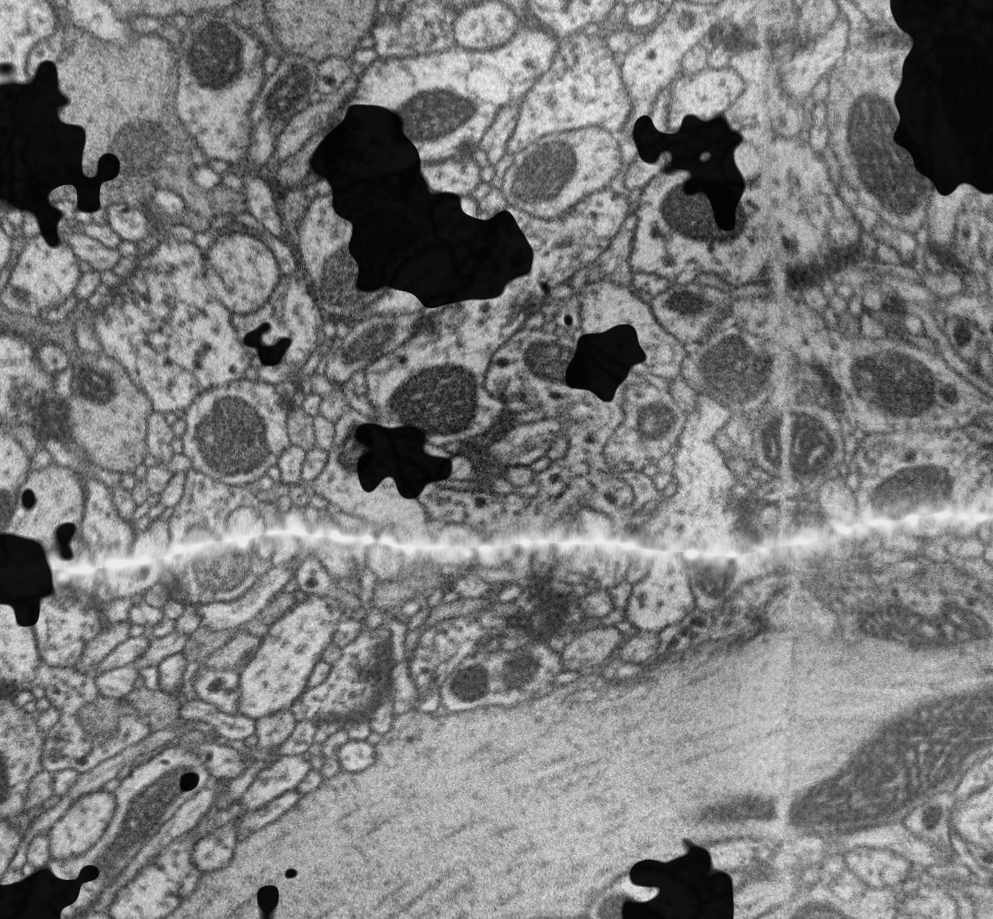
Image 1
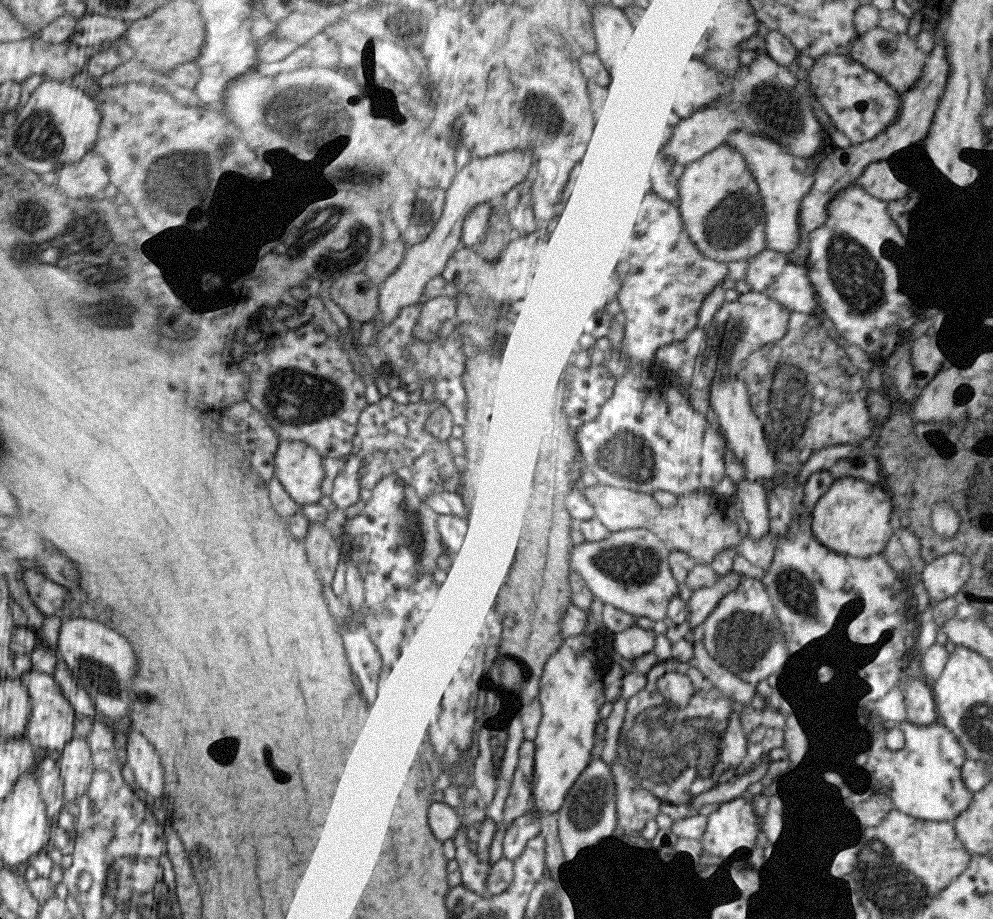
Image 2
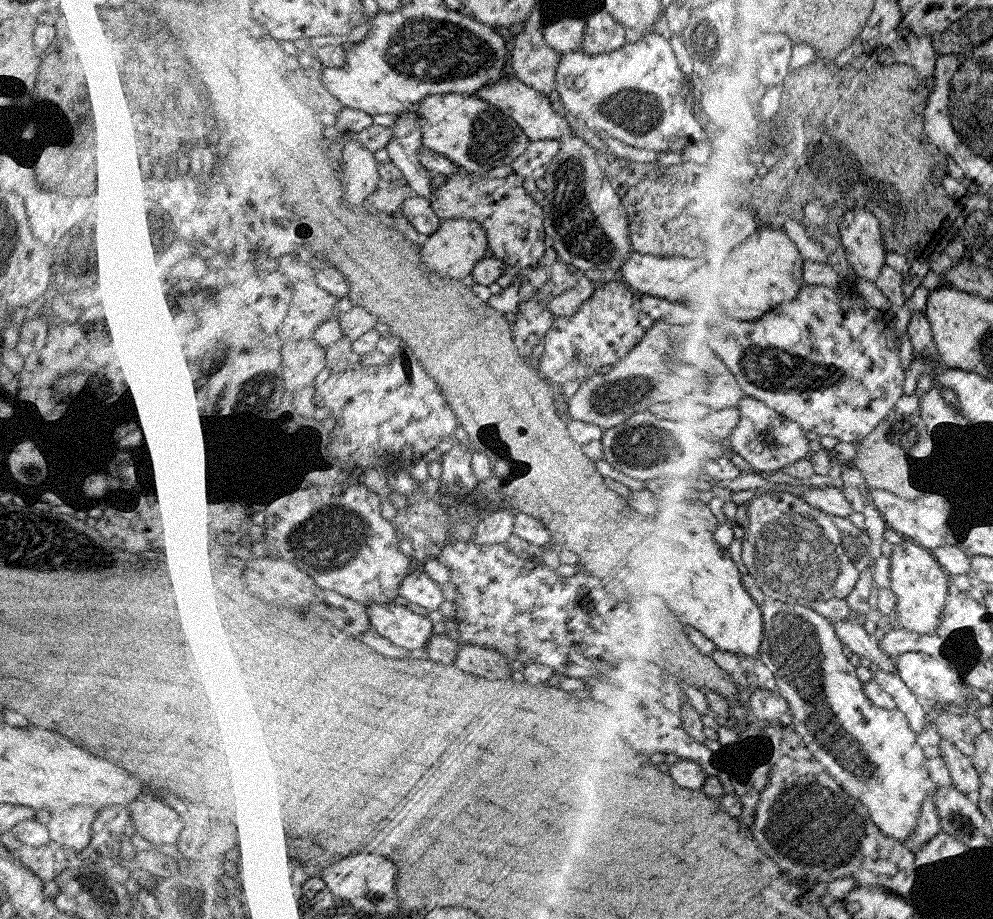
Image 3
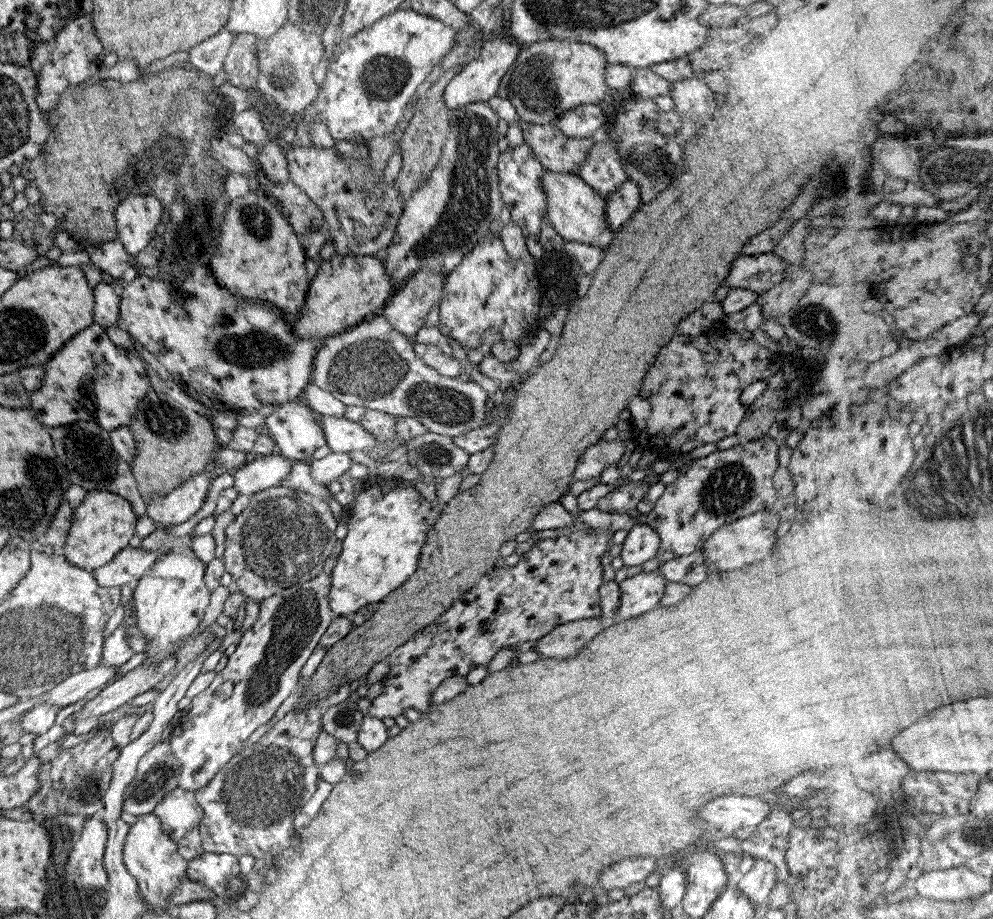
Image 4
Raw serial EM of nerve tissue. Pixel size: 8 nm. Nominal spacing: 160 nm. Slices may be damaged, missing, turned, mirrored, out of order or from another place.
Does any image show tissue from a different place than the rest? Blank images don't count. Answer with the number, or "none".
none

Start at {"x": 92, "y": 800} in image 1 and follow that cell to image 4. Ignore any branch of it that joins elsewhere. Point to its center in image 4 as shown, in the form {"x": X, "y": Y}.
{"x": 153, "y": 860}

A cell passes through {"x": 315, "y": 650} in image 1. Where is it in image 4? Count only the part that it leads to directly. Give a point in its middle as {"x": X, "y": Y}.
{"x": 379, "y": 553}

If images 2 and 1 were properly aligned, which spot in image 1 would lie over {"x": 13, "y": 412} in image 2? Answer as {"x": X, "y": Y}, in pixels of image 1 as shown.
{"x": 869, "y": 753}

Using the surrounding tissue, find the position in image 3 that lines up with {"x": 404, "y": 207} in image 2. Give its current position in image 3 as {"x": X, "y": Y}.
{"x": 269, "y": 341}

